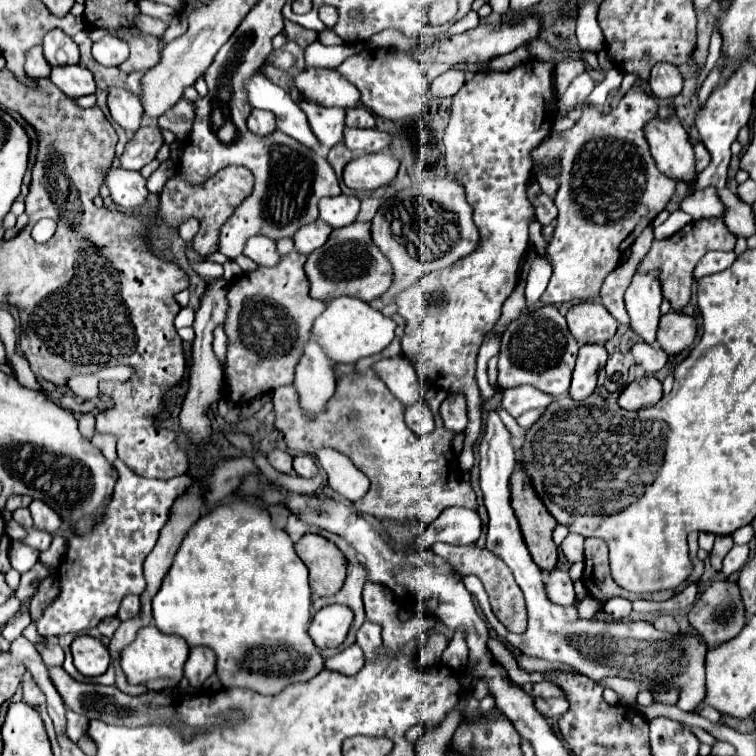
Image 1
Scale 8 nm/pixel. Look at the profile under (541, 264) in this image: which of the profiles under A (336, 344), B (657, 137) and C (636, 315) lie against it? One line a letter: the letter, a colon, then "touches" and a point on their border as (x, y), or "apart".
A: apart
B: apart
C: apart

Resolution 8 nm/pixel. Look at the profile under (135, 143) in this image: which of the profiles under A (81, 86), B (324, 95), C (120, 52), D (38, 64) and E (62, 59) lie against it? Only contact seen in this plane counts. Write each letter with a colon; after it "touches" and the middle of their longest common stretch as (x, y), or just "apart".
A: apart
B: apart
C: apart
D: apart
E: apart

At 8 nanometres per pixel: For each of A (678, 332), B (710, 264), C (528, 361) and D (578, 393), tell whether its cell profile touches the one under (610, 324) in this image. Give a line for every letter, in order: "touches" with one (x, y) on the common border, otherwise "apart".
A: apart
B: apart
C: touches (570, 331)
D: touches (592, 343)

